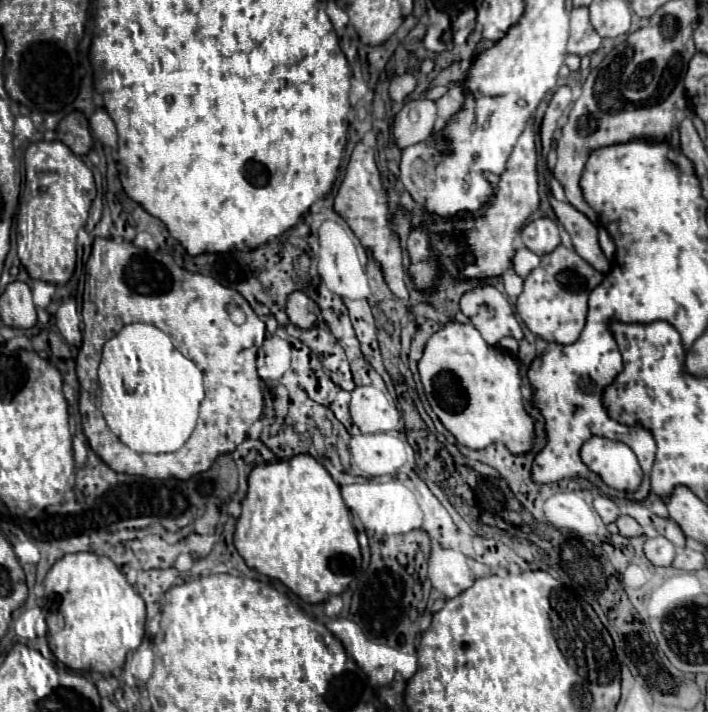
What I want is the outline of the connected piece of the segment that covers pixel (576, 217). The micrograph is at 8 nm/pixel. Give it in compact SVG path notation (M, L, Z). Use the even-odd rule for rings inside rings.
M549 196L548 201L554 209L556 219L568 231L576 253L582 259L586 259L590 265L594 265L594 269L598 269L600 273L608 273L610 261L604 257L604 253L598 245L598 229L588 221L588 217L584 213L574 209L570 203L562 203L553 196Z

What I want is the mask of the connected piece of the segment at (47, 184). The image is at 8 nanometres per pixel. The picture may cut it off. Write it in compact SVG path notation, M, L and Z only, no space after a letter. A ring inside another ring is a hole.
M60 141L32 143L24 166L26 188L17 214L17 255L32 279L66 285L76 265L76 233L84 227L96 195L92 171Z

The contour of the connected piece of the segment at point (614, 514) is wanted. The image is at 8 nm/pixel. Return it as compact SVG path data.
M598 495L598 497L594 499L594 509L598 511L598 515L602 517L602 521L604 521L606 525L608 525L608 523L614 523L614 521L622 515L620 507L618 507L612 499L602 497L602 495Z

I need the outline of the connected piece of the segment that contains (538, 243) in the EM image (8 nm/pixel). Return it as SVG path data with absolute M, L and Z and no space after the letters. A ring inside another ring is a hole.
M534 219L528 225L522 227L522 243L538 253L538 257L554 251L560 245L560 237L558 237L558 225L552 219Z

